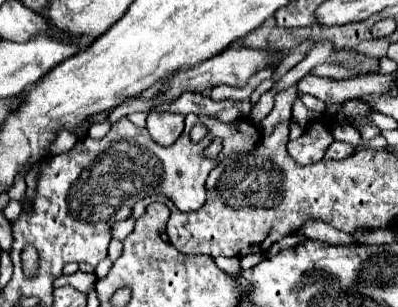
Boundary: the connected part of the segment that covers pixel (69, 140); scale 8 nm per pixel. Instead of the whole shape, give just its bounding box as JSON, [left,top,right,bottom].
[50,131,77,155]

